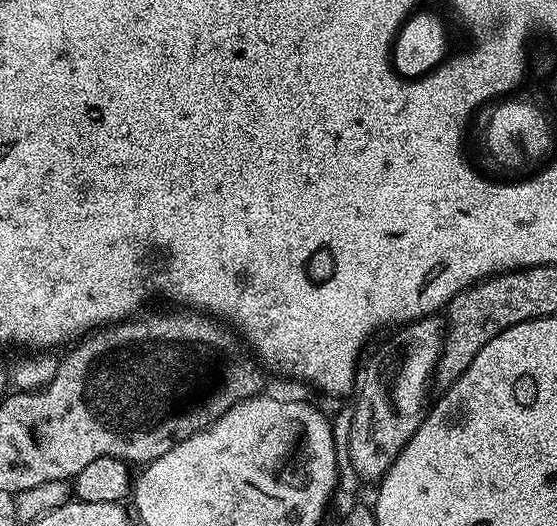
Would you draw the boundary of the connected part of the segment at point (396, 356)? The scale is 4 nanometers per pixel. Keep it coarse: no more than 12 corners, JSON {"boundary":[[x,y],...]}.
{"boundary":[[445,321],[403,325],[362,368],[348,453],[379,482],[426,415]]}

